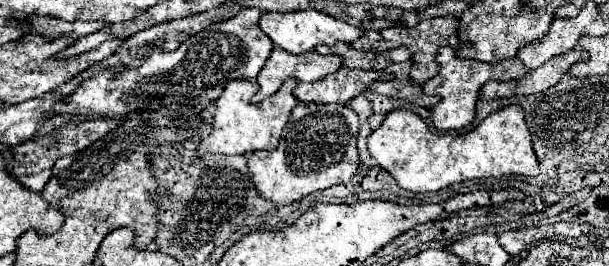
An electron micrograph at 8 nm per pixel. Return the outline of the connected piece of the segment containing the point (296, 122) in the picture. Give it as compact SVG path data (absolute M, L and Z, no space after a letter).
M298 104L274 150L258 150L248 156L250 180L258 196L286 206L316 190L348 182L358 168L358 116L346 104Z

